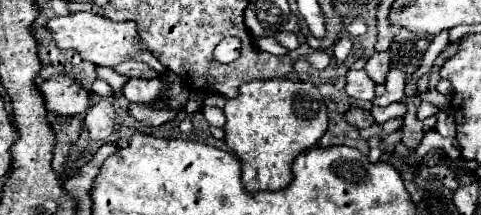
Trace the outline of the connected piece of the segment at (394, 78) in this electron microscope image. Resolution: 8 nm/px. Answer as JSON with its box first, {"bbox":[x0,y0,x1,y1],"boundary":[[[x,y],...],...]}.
{"bbox":[374,70,404,106],"boundary":[[[392,70],[386,78],[386,92],[380,98],[374,98],[374,106],[388,106],[392,102],[402,100],[404,96],[404,72],[402,70]]]}

